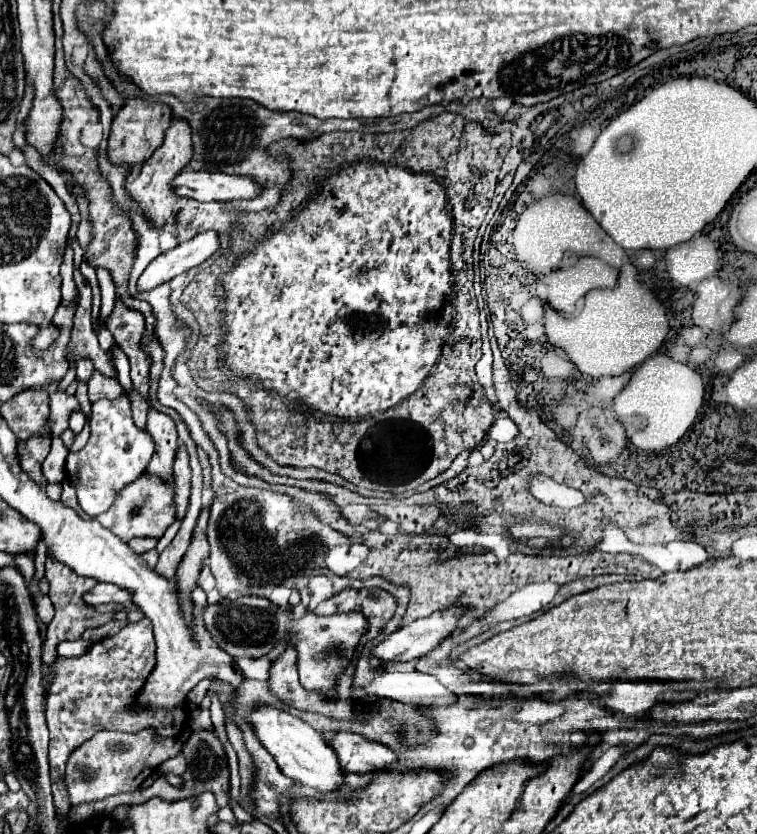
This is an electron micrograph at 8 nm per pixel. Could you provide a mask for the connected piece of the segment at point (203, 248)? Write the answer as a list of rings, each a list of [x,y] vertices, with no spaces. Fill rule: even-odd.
[[[214,230],[200,232],[192,240],[178,244],[166,254],[160,254],[138,280],[138,290],[150,290],[162,282],[172,280],[174,276],[200,266],[206,258],[220,250],[220,234]]]

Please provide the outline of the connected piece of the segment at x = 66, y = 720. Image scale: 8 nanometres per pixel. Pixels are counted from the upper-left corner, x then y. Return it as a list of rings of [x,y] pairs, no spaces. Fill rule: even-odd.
[[[142,618],[136,624],[128,624],[116,636],[104,638],[92,648],[76,658],[58,656],[50,666],[48,680],[48,702],[46,702],[46,720],[50,726],[50,780],[52,794],[56,798],[58,812],[66,818],[70,810],[68,792],[64,786],[64,766],[70,752],[86,742],[98,730],[120,730],[134,732],[142,730],[142,726],[154,726],[162,736],[180,736],[188,724],[186,706],[178,706],[176,710],[162,708],[146,708],[144,712],[134,712],[134,694],[142,688],[146,676],[154,668],[154,634],[148,618]]]

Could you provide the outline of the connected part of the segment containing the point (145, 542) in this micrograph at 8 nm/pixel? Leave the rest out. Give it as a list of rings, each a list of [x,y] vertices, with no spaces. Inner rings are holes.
[[[136,538],[136,540],[130,540],[128,546],[136,552],[136,554],[144,554],[146,550],[152,550],[156,548],[158,544],[158,538]]]

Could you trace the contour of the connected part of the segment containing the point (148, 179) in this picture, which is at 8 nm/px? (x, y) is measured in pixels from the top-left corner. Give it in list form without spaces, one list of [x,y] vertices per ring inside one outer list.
[[[172,120],[170,128],[164,134],[164,142],[162,146],[158,146],[154,150],[154,154],[142,164],[142,168],[132,176],[132,182],[126,184],[128,192],[140,202],[144,214],[154,220],[156,224],[164,224],[172,218],[174,214],[174,206],[180,202],[180,196],[174,194],[172,188],[172,180],[188,166],[188,162],[192,160],[194,148],[192,148],[192,128],[186,120]]]

